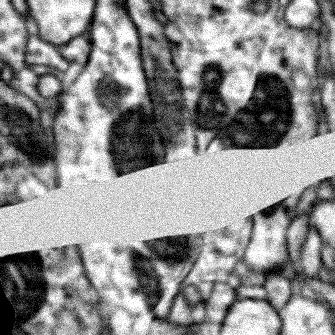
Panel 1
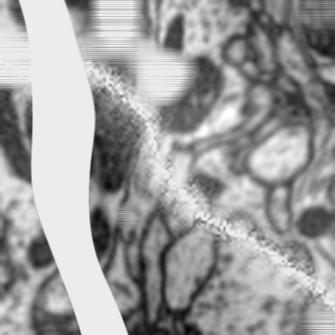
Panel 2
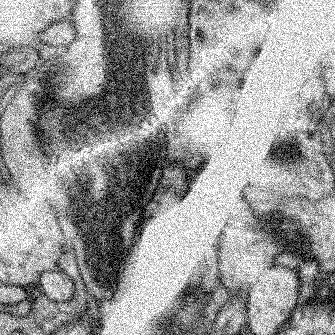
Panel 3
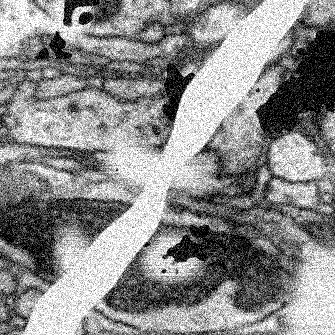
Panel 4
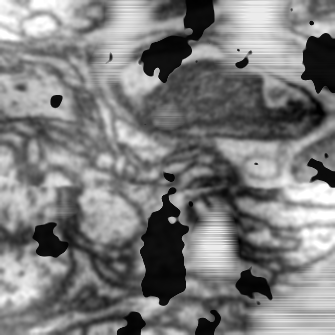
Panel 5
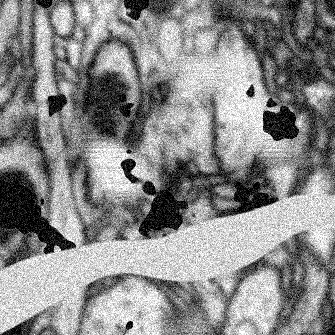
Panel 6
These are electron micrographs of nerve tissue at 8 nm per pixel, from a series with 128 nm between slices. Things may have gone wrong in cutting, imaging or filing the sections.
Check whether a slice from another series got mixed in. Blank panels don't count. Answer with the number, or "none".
none

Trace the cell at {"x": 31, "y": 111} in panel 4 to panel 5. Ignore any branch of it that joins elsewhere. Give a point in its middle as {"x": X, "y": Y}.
{"x": 315, "y": 242}

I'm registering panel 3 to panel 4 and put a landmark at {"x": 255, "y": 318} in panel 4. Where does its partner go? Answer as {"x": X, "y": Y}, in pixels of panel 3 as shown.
{"x": 61, "y": 213}

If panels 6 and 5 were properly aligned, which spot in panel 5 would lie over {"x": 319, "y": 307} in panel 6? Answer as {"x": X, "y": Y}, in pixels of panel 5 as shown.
{"x": 110, "y": 292}

